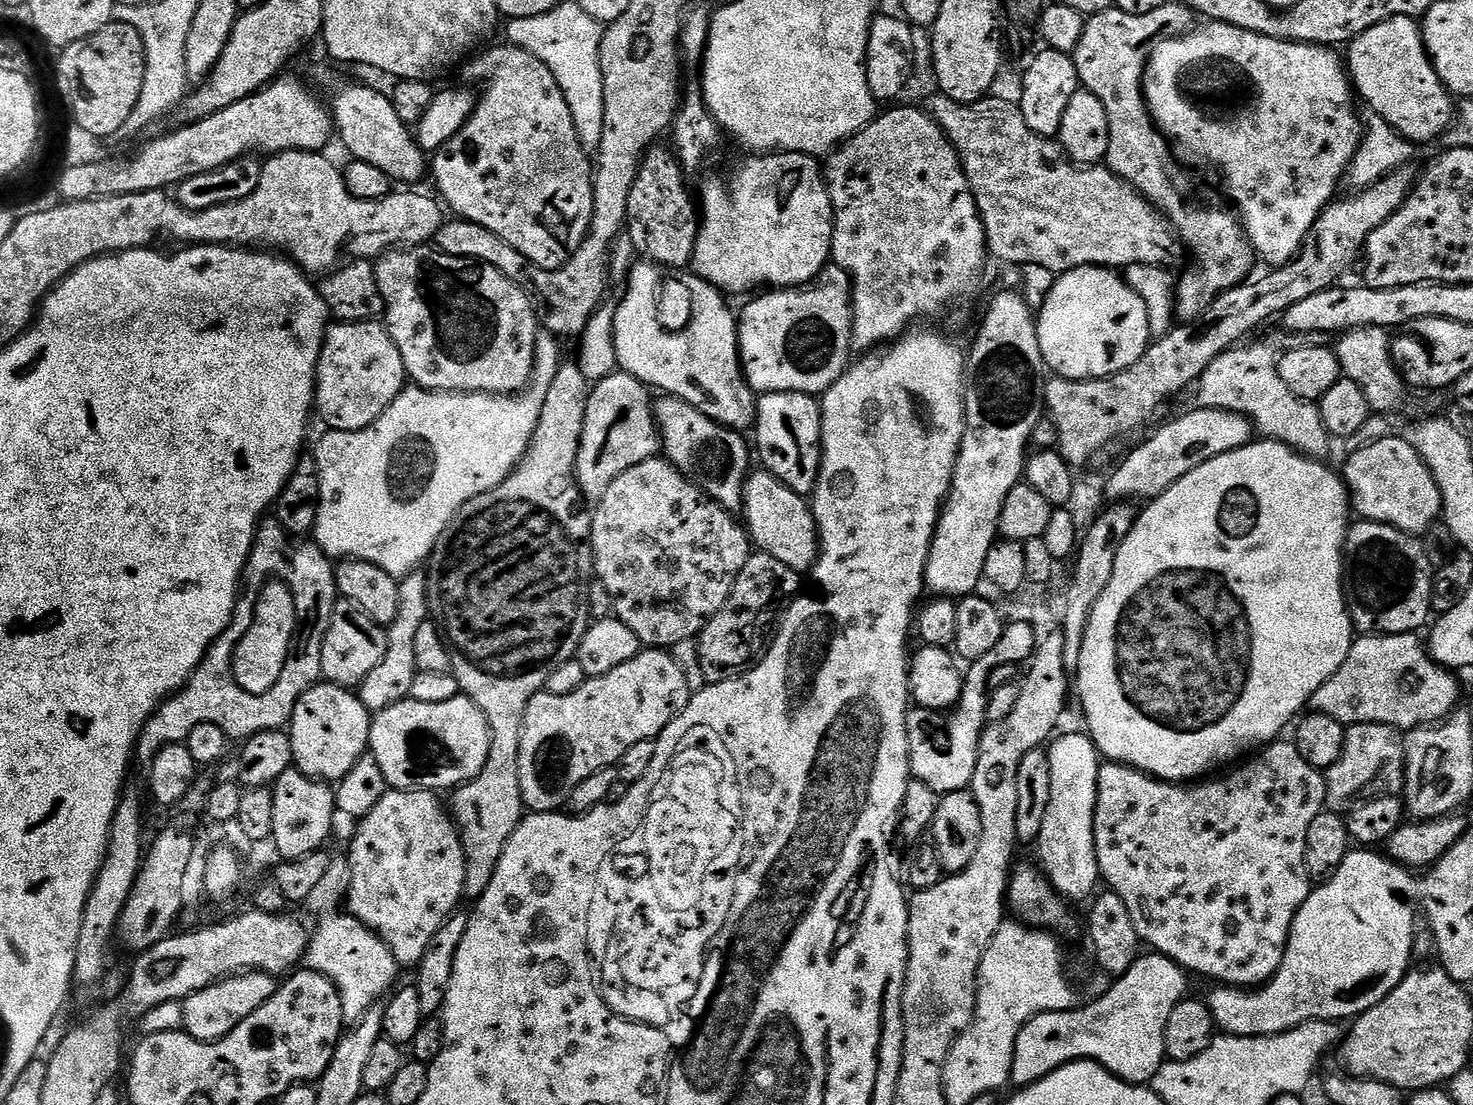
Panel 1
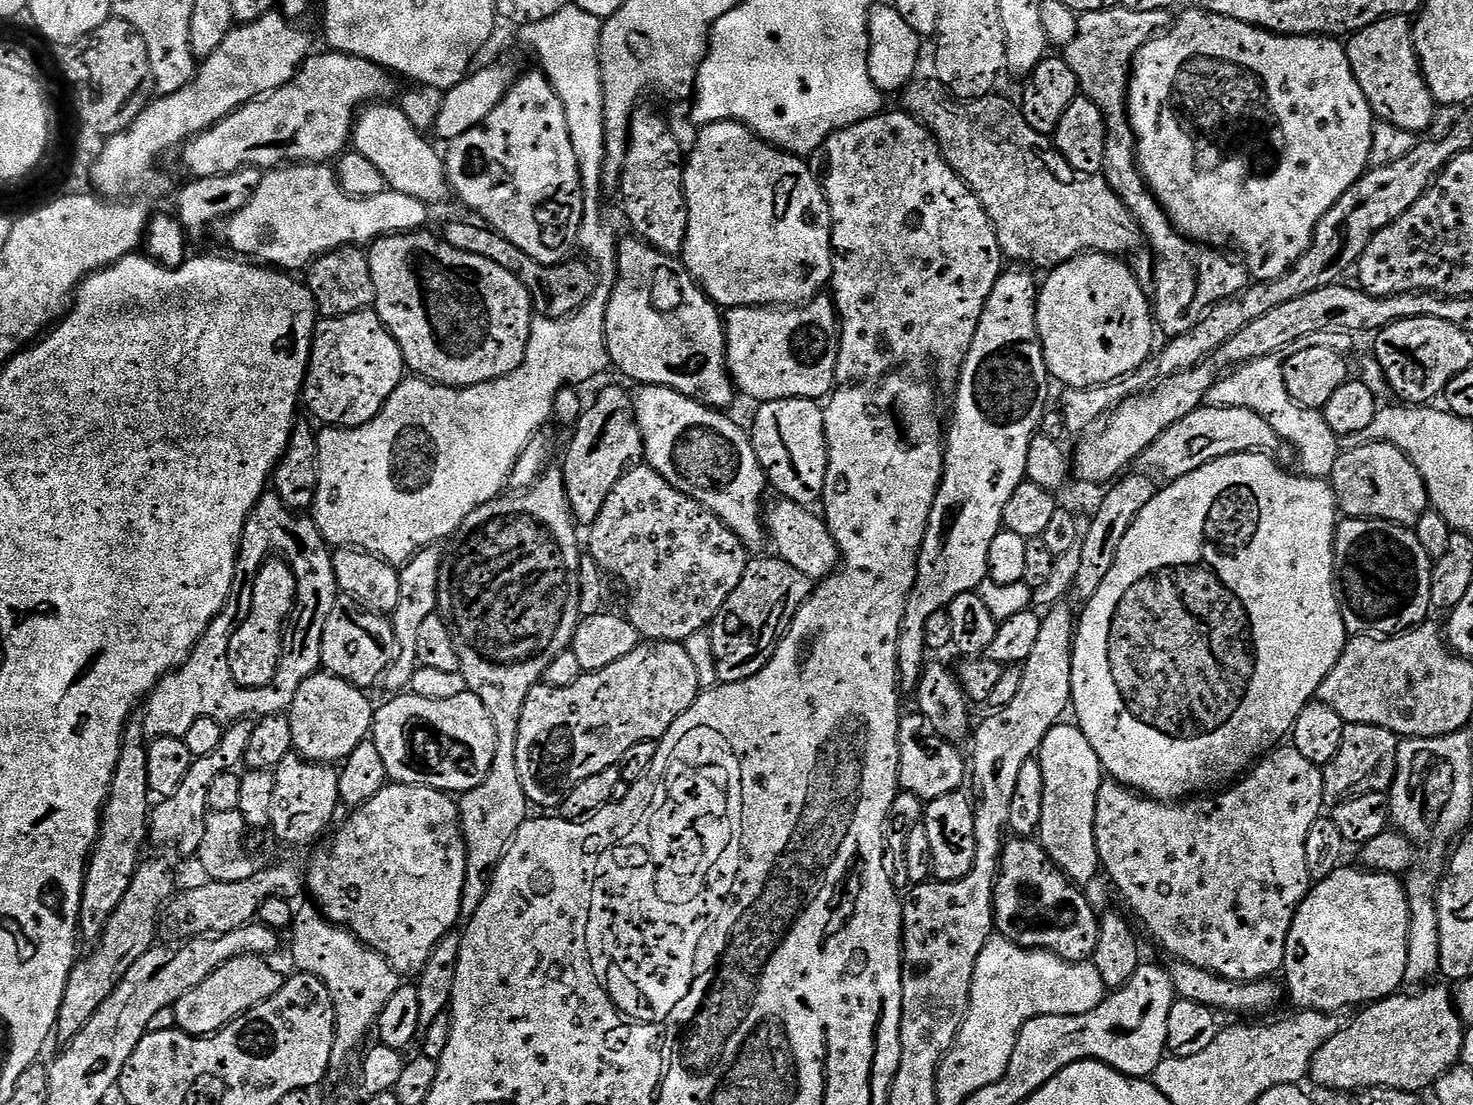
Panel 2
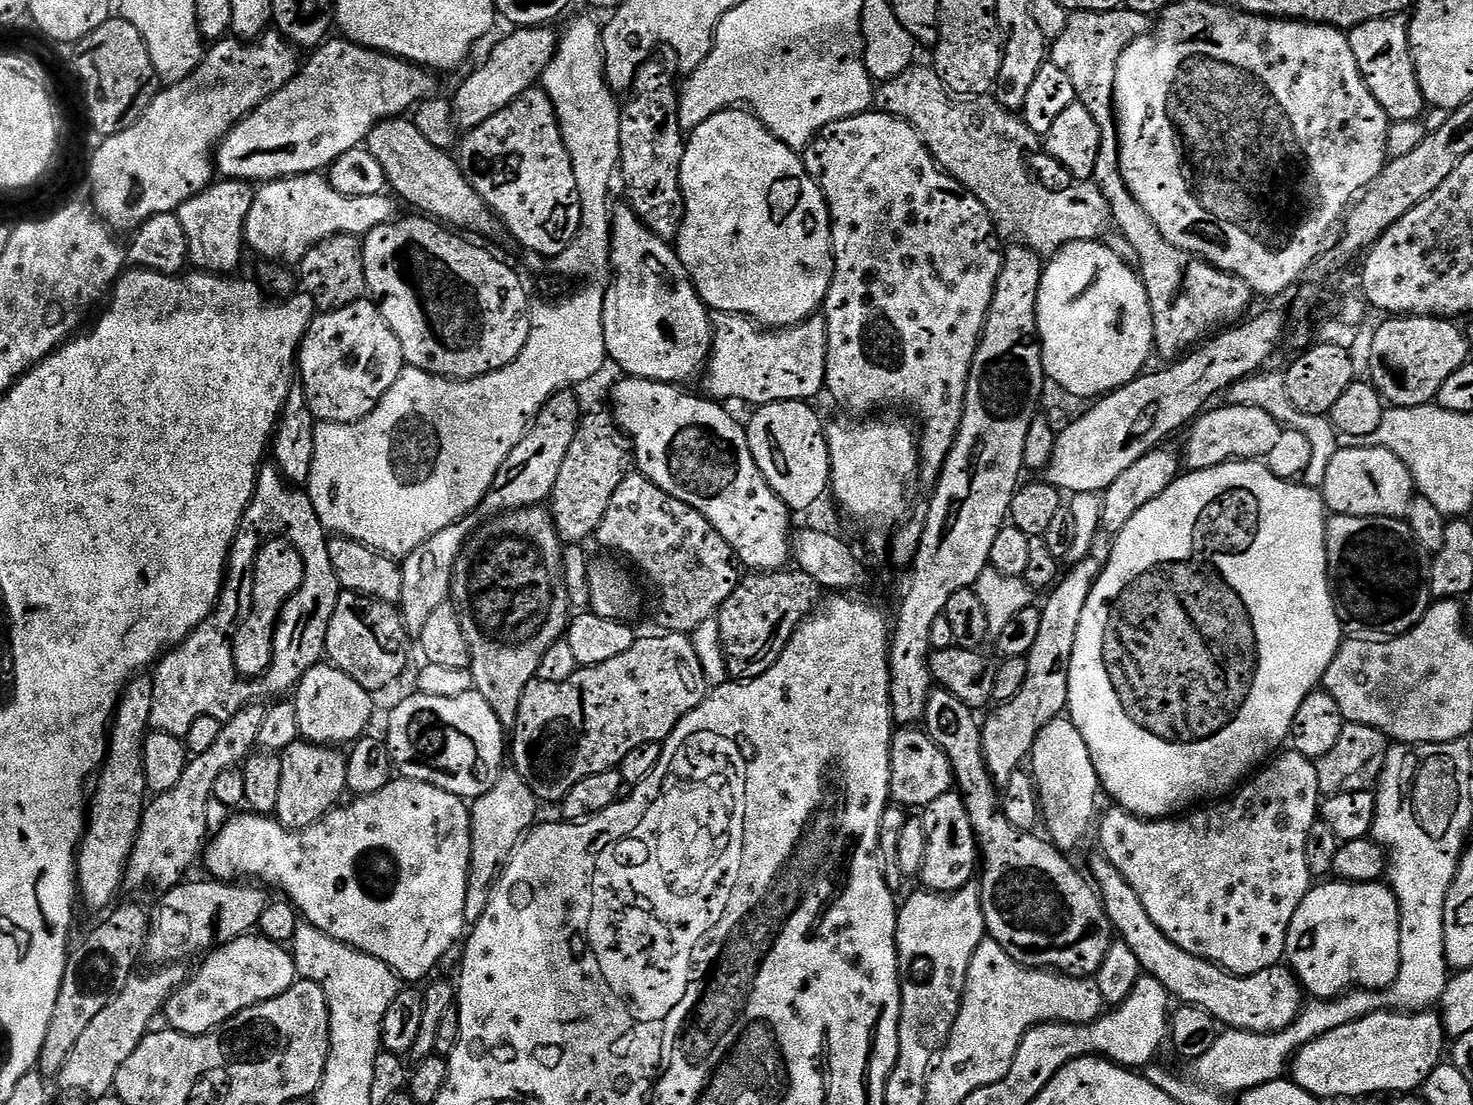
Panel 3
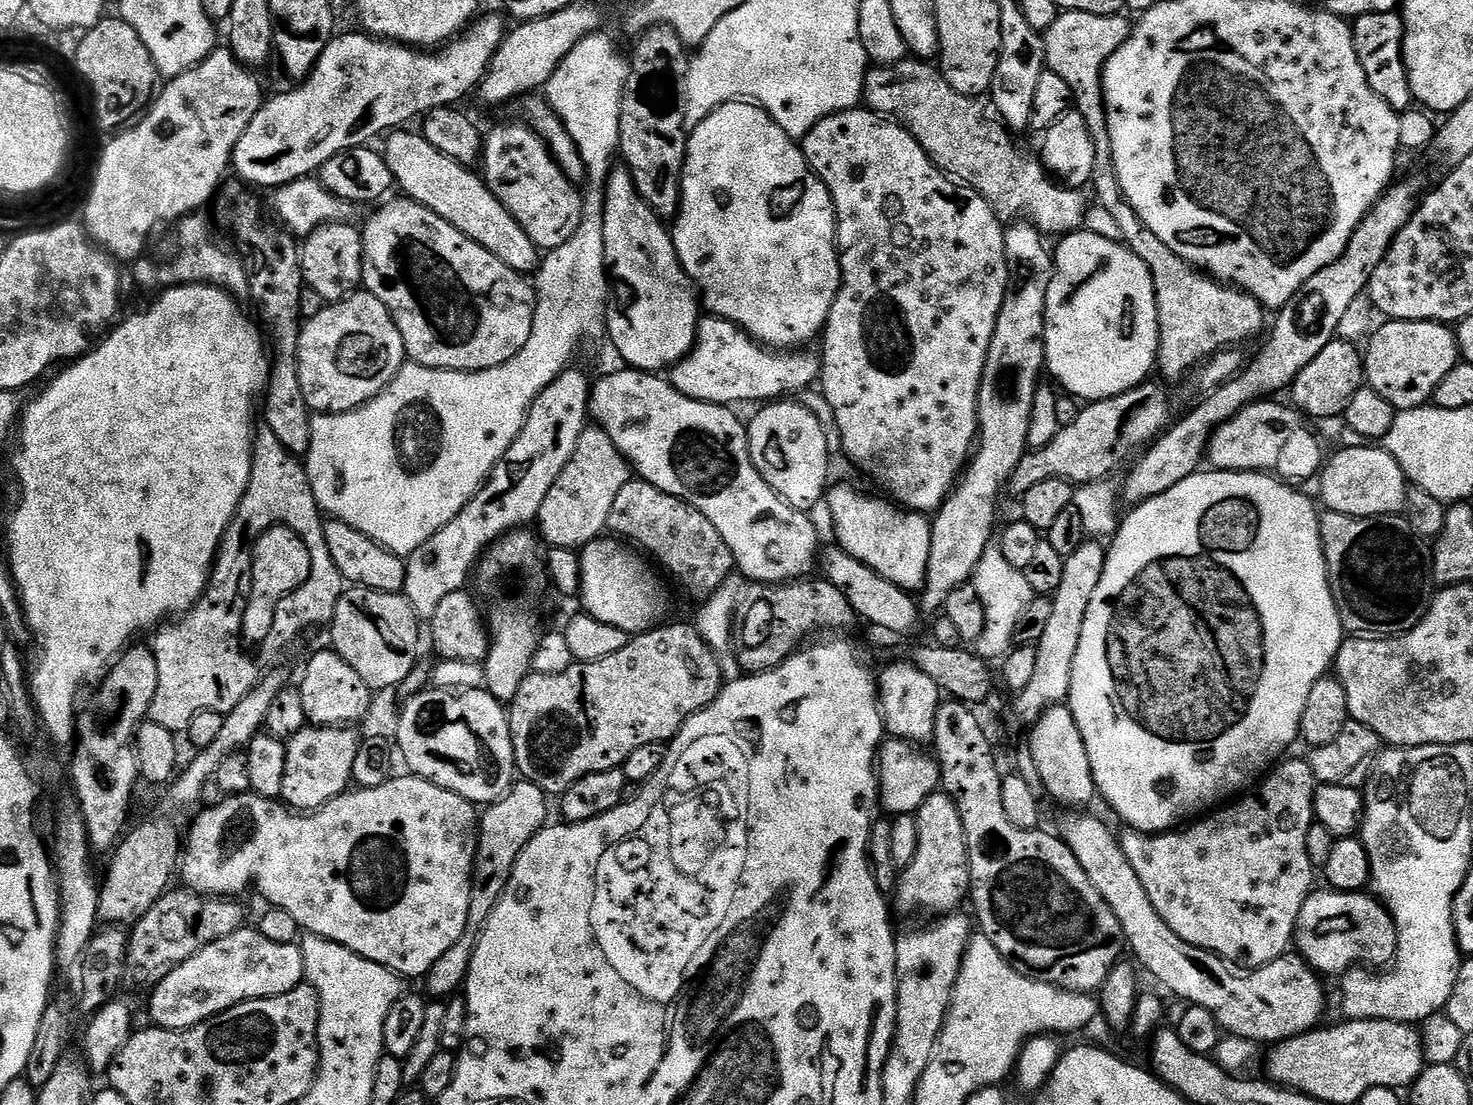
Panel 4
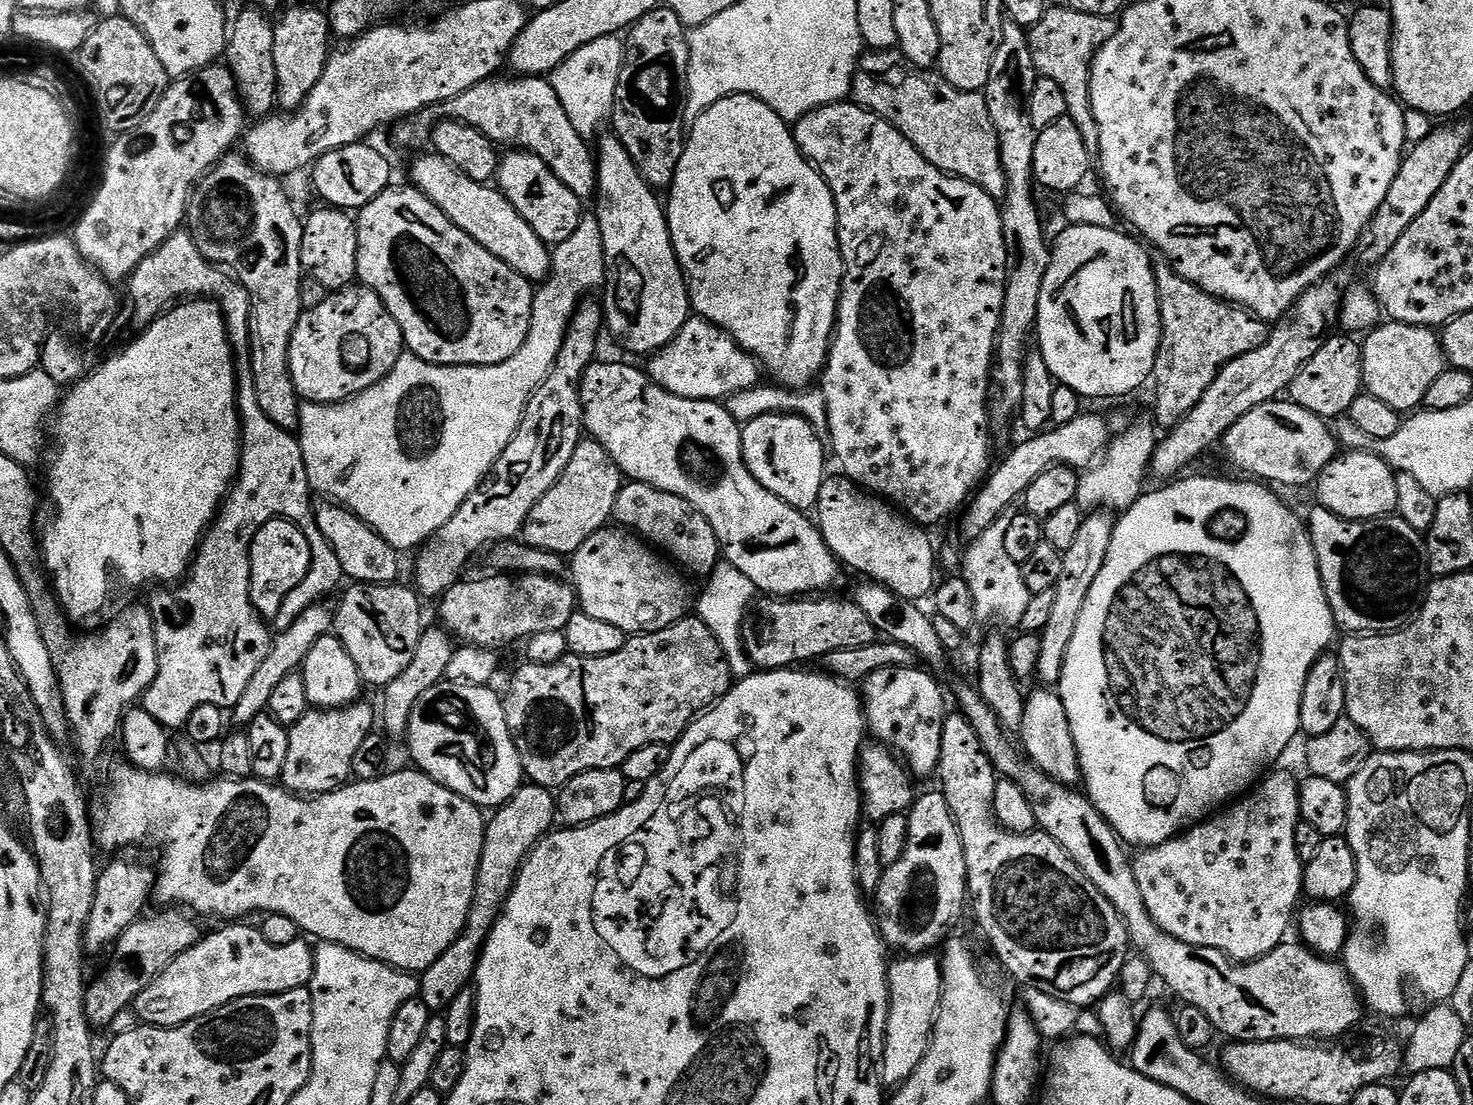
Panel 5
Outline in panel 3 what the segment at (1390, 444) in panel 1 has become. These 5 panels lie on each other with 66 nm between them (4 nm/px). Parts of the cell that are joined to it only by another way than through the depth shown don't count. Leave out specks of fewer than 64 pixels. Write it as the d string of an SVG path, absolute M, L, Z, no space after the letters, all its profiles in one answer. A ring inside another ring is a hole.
M1369 446L1341 448L1326 470L1322 489L1325 509L1337 516L1407 517L1414 497L1412 475L1408 467L1390 450Z

